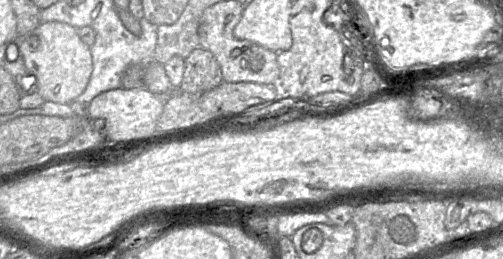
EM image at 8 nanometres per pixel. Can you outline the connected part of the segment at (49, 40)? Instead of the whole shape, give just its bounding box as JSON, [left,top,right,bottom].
[16,22,93,103]

